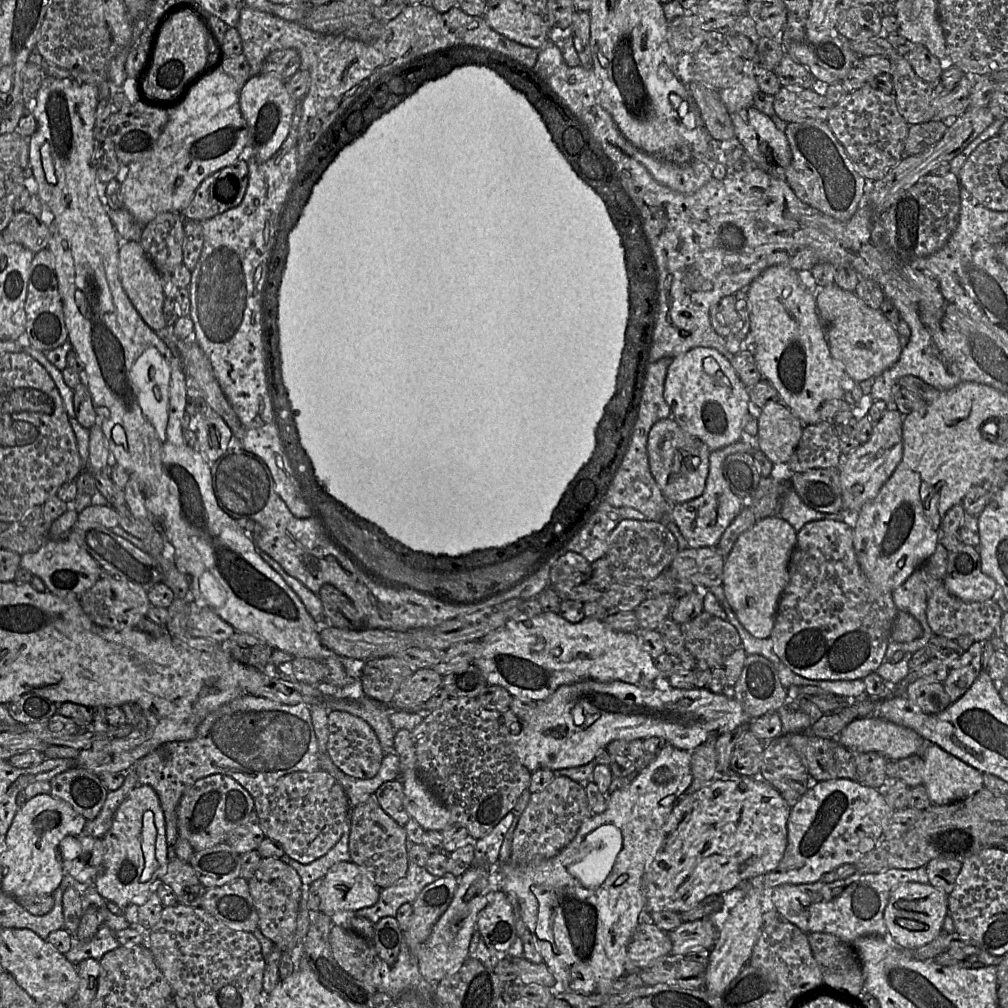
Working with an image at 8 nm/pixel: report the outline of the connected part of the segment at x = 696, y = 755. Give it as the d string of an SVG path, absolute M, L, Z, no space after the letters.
M707 741L692 751L693 781L687 792L694 792L718 778L718 755L714 741Z

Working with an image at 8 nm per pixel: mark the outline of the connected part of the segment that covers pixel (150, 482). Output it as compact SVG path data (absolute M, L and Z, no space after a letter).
M46 77L33 110L37 129L28 139L29 167L37 183L37 195L49 214L48 248L54 256L68 340L84 364L94 408L102 406L110 412L108 418L96 423L101 426L116 464L137 479L149 516L173 546L175 565L189 579L196 603L220 616L236 631L253 635L274 649L295 658L323 660L334 653L320 641L321 625L314 621L282 577L262 559L251 537L224 512L213 489L211 463L185 443L182 419L187 405L187 385L181 360L173 356L144 322L122 287L119 278L122 240L98 197L93 167L93 129L98 102L98 85Z

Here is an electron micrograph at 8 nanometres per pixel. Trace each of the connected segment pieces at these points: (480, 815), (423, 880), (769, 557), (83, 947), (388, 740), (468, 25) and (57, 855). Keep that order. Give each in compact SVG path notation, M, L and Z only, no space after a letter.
M449 697L437 709L420 714L424 715L423 721L411 731L410 746L403 754L399 755L399 776L406 770L413 770L417 778L421 780L436 799L448 809L451 815L451 824L461 824L464 826L468 830L471 840L478 840L485 837L512 811L519 796L529 787L531 772L520 762L510 745L510 737L518 735L521 731L521 720L518 719L511 710L497 711L485 709L480 706L475 697Z
M408 863L406 875L388 888L380 889L379 899L371 907L354 912L376 924L383 917L395 917L399 907L404 903L413 903L424 887L437 879L424 867Z
M778 515L760 520L736 540L725 559L723 589L740 624L756 638L768 638L775 623L779 600L789 583L789 562L797 532Z
M102 924L90 941L78 941L72 936L72 946L64 955L74 965L88 958L100 961L104 954L120 945L116 939L115 932L107 925Z
M362 696L359 699L325 700L322 701L322 704L314 705L324 705L329 711L331 710L345 711L365 720L374 730L381 744L383 752L384 753L393 752L394 735L396 734L397 731L394 730L389 720L389 717L394 711L399 711L398 709L395 709L393 705L381 703L367 696Z
M427 2L406 5L405 8L401 11L401 13L399 15L397 15L395 18L393 18L385 23L382 23L382 30L380 32L380 35L377 38L373 38L372 40L366 41L366 42L359 41L359 40L354 39L354 38L345 37L342 35L330 35L330 34L322 34L322 33L314 32L314 31L309 30L308 28L306 28L305 26L303 26L299 22L287 21L287 20L284 20L284 19L277 17L275 15L269 14L266 12L262 12L262 11L256 10L256 9L253 9L250 7L245 7L241 10L237 27L231 27L231 28L236 28L239 32L240 37L241 37L242 45L243 45L243 52L242 53L245 55L245 57L248 61L248 64L250 66L250 77L256 76L256 75L261 73L263 62L270 53L277 51L277 50L288 49L288 48L292 48L292 49L297 50L297 52L299 53L299 56L300 56L300 60L301 60L300 69L303 69L303 70L306 70L309 72L310 84L309 84L309 88L308 88L306 95L302 99L302 116L301 116L301 120L300 120L299 127L298 127L298 169L303 164L307 153L311 149L312 145L317 141L317 139L322 134L322 132L329 126L329 124L335 119L335 117L354 98L356 98L378 76L380 76L381 74L383 74L384 72L388 71L389 69L391 69L393 67L400 66L400 65L406 63L407 61L409 61L410 59L412 59L418 55L425 54L427 52L430 52L430 51L433 51L433 50L436 50L439 48L449 47L449 46L453 46L453 45L459 45L459 44L477 45L480 47L490 49L492 51L502 53L502 54L508 56L509 58L519 62L526 69L532 70L536 64L537 57L539 54L539 50L532 48L532 47L529 47L529 46L522 45L522 44L515 42L513 40L510 40L510 39L506 38L505 36L503 36L502 34L496 32L494 29L492 29L488 25L488 23L483 18L483 16L469 15L469 14L465 13L458 6L452 7L451 9L449 9L448 11L446 11L444 13L440 13L440 12L436 11Z
M40 794L28 800L18 809L6 834L6 848L2 854L2 889L15 899L23 896L52 894L62 882L65 875L63 858L66 860L66 847L63 841L67 837L79 836L87 820L77 813L66 801L51 794Z

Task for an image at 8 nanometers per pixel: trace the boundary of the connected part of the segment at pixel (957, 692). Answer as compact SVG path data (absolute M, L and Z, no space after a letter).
M974 642L964 651L947 678L942 682L944 689L954 703L959 700L973 685L982 670L983 642Z

